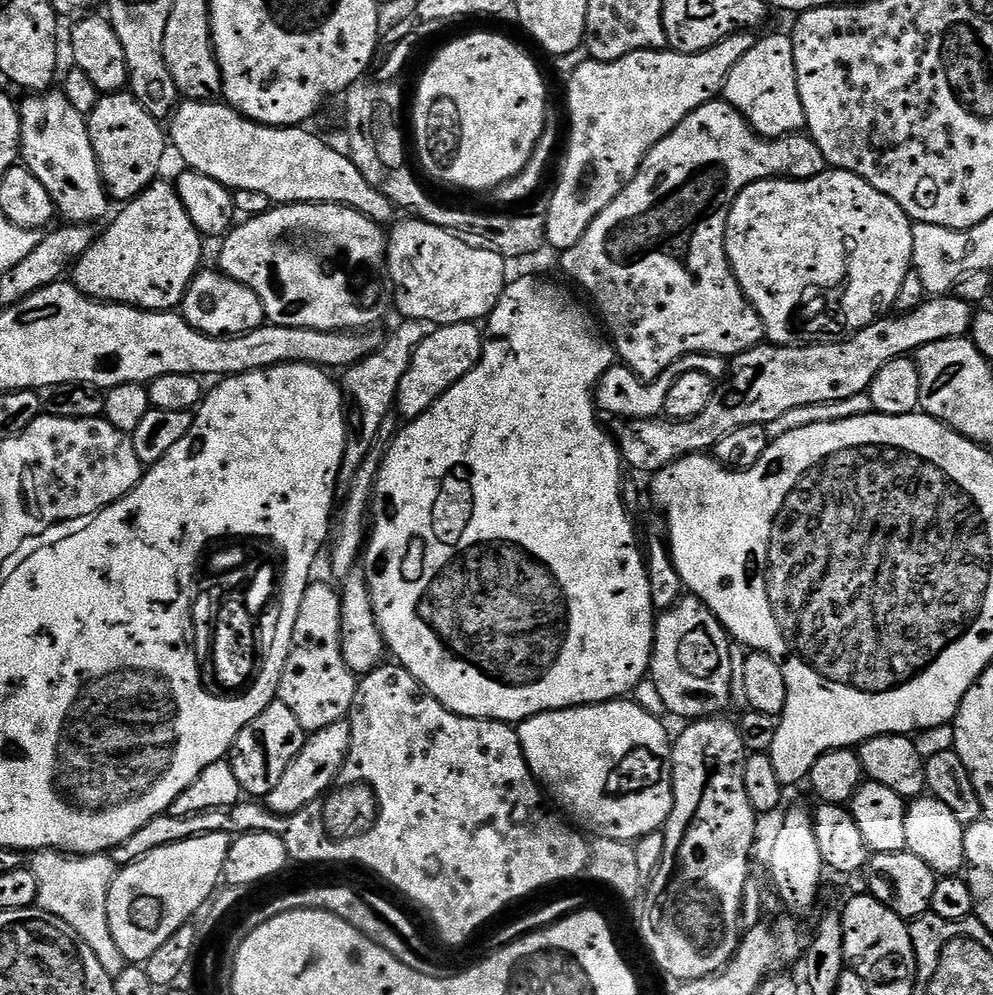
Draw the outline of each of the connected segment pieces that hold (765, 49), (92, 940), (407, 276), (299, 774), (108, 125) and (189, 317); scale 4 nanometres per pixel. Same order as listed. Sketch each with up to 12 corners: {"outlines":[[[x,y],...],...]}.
{"outlines":[[[791,35],[757,39],[723,99],[766,140],[806,128]],[[41,850],[36,904],[62,918],[115,978],[126,961],[110,934],[111,855]],[[415,218],[386,240],[404,320],[470,324],[504,293],[495,247]],[[347,720],[311,733],[266,807],[292,816],[337,783]],[[132,93],[87,116],[109,197],[157,183],[166,132]],[[219,270],[196,273],[182,315],[208,336],[266,320],[258,294]]]}

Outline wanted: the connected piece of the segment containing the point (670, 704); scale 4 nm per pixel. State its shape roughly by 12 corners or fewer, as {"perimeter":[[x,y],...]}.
{"perimeter":[[688,594],[656,618],[650,678],[669,712],[732,702],[730,637]]}

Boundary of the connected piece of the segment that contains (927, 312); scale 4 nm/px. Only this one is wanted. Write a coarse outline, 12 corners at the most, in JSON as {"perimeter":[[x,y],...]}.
{"perimeter":[[953,294],[839,340],[731,357],[702,414],[623,421],[655,474],[730,430],[867,392],[886,362],[967,337]]}

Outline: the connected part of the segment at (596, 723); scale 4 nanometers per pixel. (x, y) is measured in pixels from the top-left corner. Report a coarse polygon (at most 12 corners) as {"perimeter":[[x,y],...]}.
{"perimeter":[[632,698],[519,721],[585,833],[670,818],[673,741]]}

